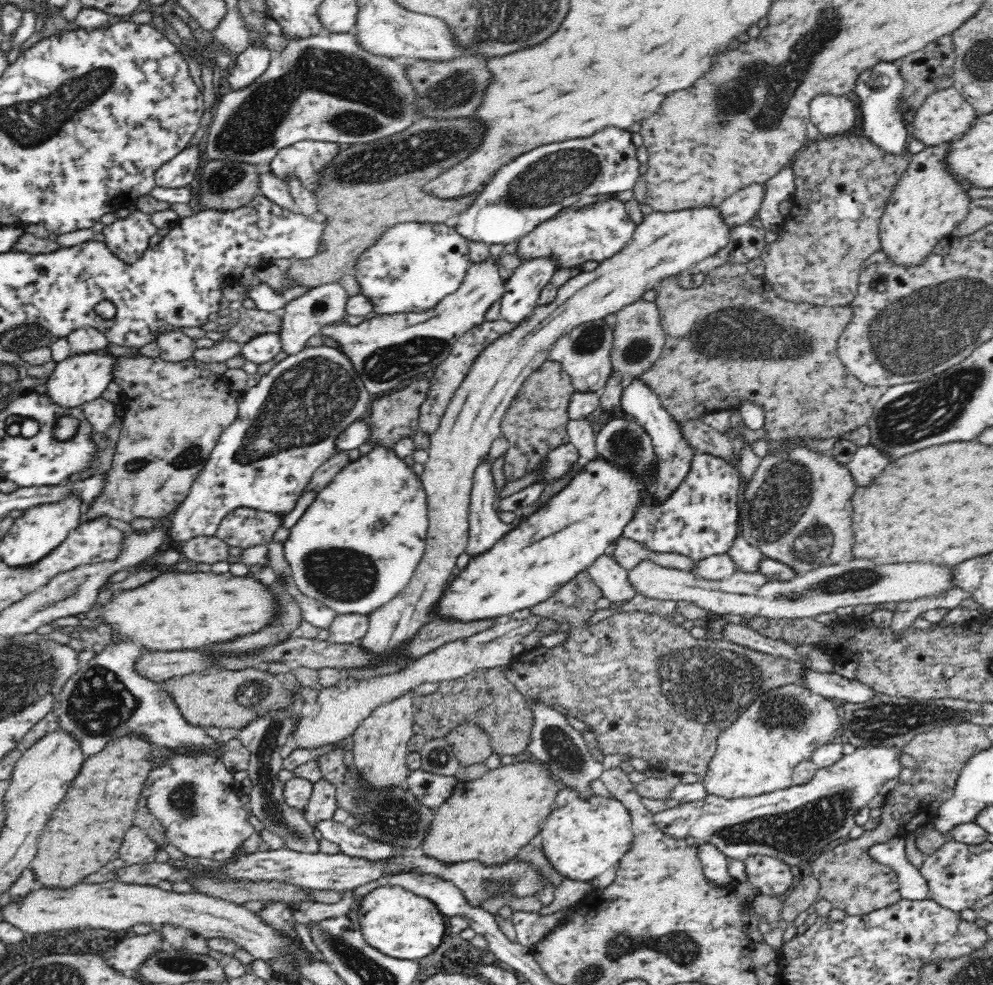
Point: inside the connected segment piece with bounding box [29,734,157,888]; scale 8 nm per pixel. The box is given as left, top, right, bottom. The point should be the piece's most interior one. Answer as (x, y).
(89, 824)

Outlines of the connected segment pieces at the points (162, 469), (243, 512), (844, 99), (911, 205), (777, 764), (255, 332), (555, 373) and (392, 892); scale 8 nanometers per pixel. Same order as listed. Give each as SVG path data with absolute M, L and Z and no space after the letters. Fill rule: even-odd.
M140 353L118 356L113 381L121 387L121 401L127 410L121 418L122 428L112 468L106 473L104 491L95 499L95 504L86 510L84 519L92 520L104 515L130 523L136 517L166 517L186 499L220 435L236 420L241 396L238 391L230 389L224 375L200 368L194 358L168 362Z
M236 508L224 517L215 537L229 547L248 549L251 546L270 544L273 535L281 526L281 519L273 512L254 508Z
M816 95L809 104L810 121L820 132L818 139L856 133L860 114L855 100L846 95Z
M949 143L934 147L926 147L917 154L908 155L909 164L906 172L900 176L886 204L884 216L879 226L879 241L881 251L897 266L918 266L932 252L939 240L951 236L952 230L966 218L970 210L971 198L965 193L967 185L952 174L943 163L943 158L949 149Z
M802 684L762 693L718 736L717 747L703 785L708 795L725 799L748 798L792 786L792 773L799 762L811 760L813 752L839 735L840 715L835 700L824 698Z
M242 308L236 326L226 331L222 340L218 342L230 339L244 344L260 334L268 334L268 332L279 334L281 326L282 317L277 316L276 312Z
M553 360L544 362L523 382L501 424L501 434L509 442L503 468L506 481L515 481L538 469L548 452L569 442L568 402L574 393L570 375Z
M382 886L363 896L359 902L359 925L364 940L372 948L382 950L387 957L399 960L420 960L432 954L436 946L440 946L447 932L444 926L443 914L438 912L438 907L427 898L416 896L413 892L401 886ZM382 944L382 946L380 946Z

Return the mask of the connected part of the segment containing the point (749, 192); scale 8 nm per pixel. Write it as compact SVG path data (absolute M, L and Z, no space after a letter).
M765 183L746 185L721 202L718 209L722 211L722 217L730 228L746 225L759 212L764 200L764 186Z

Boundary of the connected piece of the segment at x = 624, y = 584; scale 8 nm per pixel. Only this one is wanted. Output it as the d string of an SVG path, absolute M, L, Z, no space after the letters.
M607 552L599 556L586 570L590 579L602 589L603 596L611 602L628 601L637 595L636 587L628 579L628 571Z

